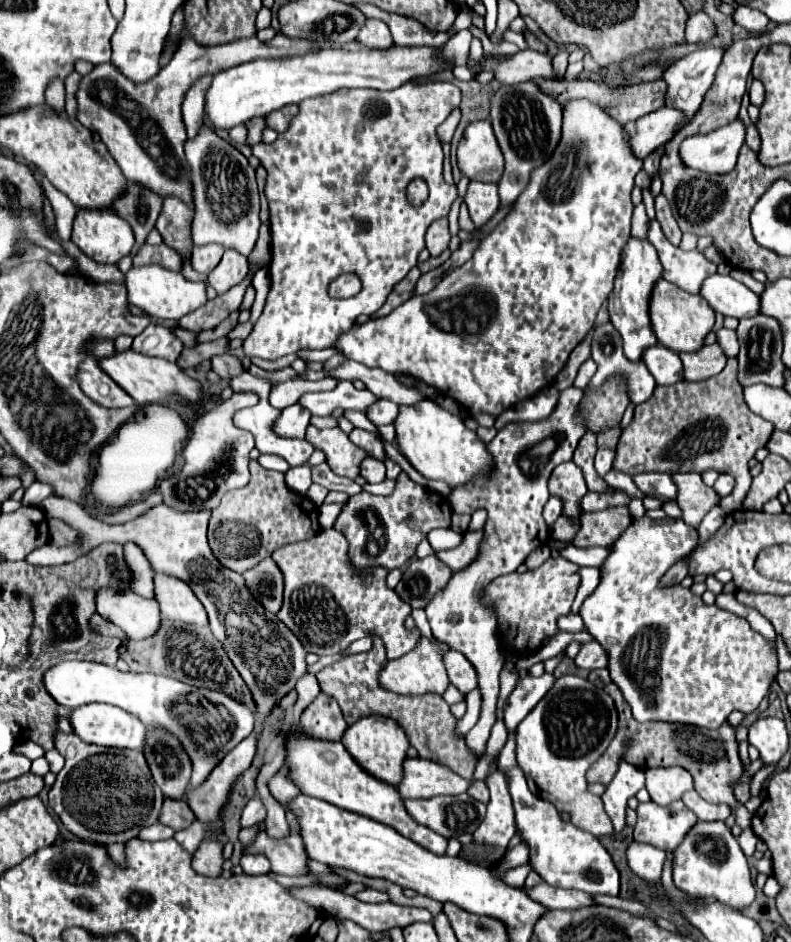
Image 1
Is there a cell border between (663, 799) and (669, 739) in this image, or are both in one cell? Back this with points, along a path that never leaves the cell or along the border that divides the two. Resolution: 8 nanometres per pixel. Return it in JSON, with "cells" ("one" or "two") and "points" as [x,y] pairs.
{"cells":"two","points":[[645,771],[645,769],[673,765],[683,766],[692,774],[695,789]]}

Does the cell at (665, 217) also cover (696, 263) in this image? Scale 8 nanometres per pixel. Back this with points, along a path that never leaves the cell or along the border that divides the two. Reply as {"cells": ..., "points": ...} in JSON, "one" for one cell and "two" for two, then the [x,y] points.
{"cells":"two","points":[[656,219],[667,241],[670,241],[674,246],[679,246]]}

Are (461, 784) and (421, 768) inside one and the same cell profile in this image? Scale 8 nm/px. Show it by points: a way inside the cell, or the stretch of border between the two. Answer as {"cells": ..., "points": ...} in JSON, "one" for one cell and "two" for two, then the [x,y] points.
{"cells":"one","points":[[438,785]]}

